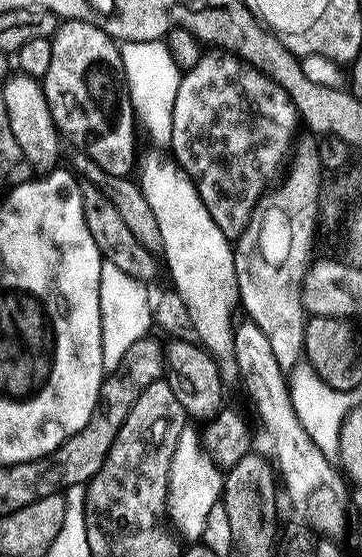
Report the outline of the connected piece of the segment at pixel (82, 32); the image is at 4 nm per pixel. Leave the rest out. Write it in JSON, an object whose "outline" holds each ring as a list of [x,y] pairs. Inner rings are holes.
{"outline":[[[69,19],[61,22],[56,28],[55,35],[51,38],[53,57],[50,58],[50,67],[46,70],[42,78],[42,86],[44,96],[48,102],[50,113],[56,122],[56,130],[60,132],[65,140],[68,139],[73,144],[73,148],[86,152],[92,160],[102,168],[106,173],[110,173],[114,177],[128,177],[133,174],[132,166],[136,163],[136,131],[138,135],[138,116],[132,105],[132,98],[128,92],[128,79],[124,75],[124,62],[120,56],[120,49],[117,40],[104,32],[103,26],[97,25],[95,22],[86,19]]]}

